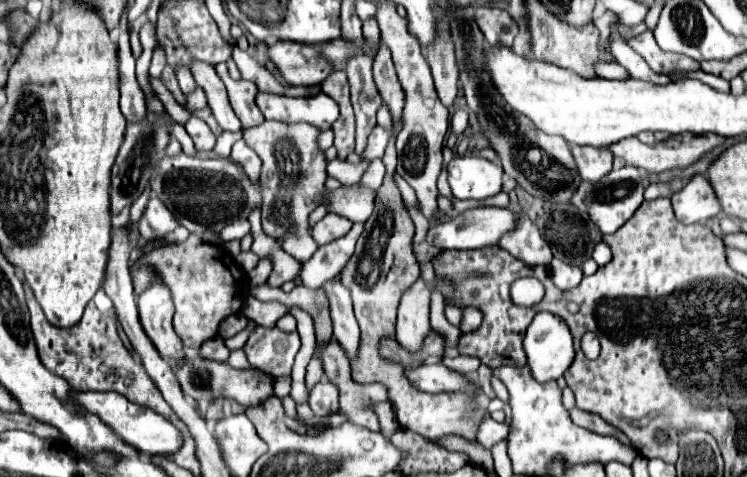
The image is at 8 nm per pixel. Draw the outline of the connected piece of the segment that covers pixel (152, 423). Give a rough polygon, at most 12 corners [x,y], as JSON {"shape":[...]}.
{"shape":[[72,392],[144,454],[174,454],[182,434],[118,392]]}

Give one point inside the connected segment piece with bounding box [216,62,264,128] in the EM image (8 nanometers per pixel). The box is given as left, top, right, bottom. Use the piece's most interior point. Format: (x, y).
(241, 93)

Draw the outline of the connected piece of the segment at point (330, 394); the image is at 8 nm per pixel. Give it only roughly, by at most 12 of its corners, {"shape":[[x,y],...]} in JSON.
{"shape":[[328,380],[310,390],[316,416],[338,412],[338,388]]}

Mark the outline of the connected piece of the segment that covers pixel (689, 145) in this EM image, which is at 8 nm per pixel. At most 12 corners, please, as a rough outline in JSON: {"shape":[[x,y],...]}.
{"shape":[[674,134],[658,144],[636,136],[610,144],[628,166],[660,174],[694,164],[718,134]]}

